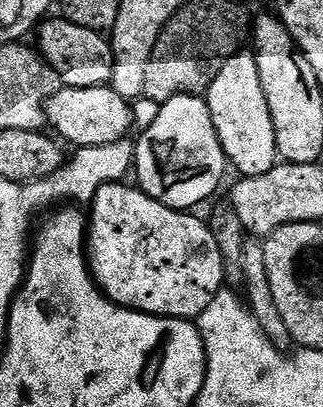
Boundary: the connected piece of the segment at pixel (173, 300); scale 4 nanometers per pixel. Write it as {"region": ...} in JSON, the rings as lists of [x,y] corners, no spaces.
{"region":[[[123,181],[101,185],[101,189],[97,189],[95,198],[89,204],[91,215],[89,211],[89,230],[85,235],[85,254],[89,260],[89,270],[92,279],[95,280],[95,286],[119,307],[129,307],[133,311],[141,311],[145,315],[158,315],[165,319],[198,320],[199,314],[207,308],[213,301],[213,297],[224,286],[221,249],[217,249],[217,241],[213,237],[210,226],[204,220],[202,223],[195,213],[174,211],[171,207],[166,207],[160,200],[149,197],[144,191],[139,190],[138,186],[126,187],[127,185]]]}

